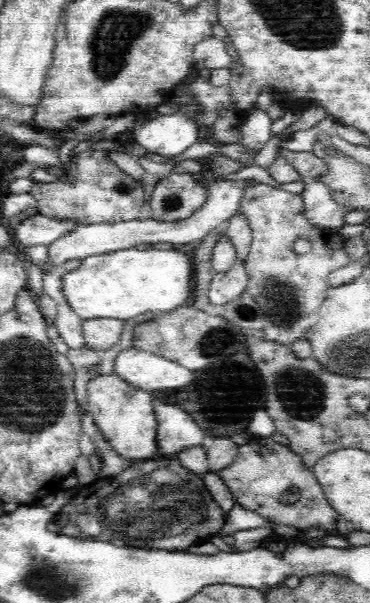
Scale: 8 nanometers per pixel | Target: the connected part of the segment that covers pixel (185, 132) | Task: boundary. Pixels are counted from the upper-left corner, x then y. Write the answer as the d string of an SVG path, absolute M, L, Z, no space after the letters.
M180 111L161 116L149 113L149 120L138 119L132 131L134 139L144 149L162 157L180 155L199 141L199 129L195 120Z

